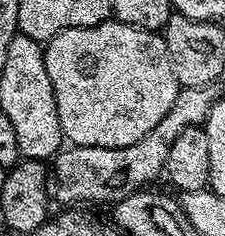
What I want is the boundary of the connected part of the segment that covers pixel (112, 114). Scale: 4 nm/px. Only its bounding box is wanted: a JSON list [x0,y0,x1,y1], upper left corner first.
[43,23,182,147]

